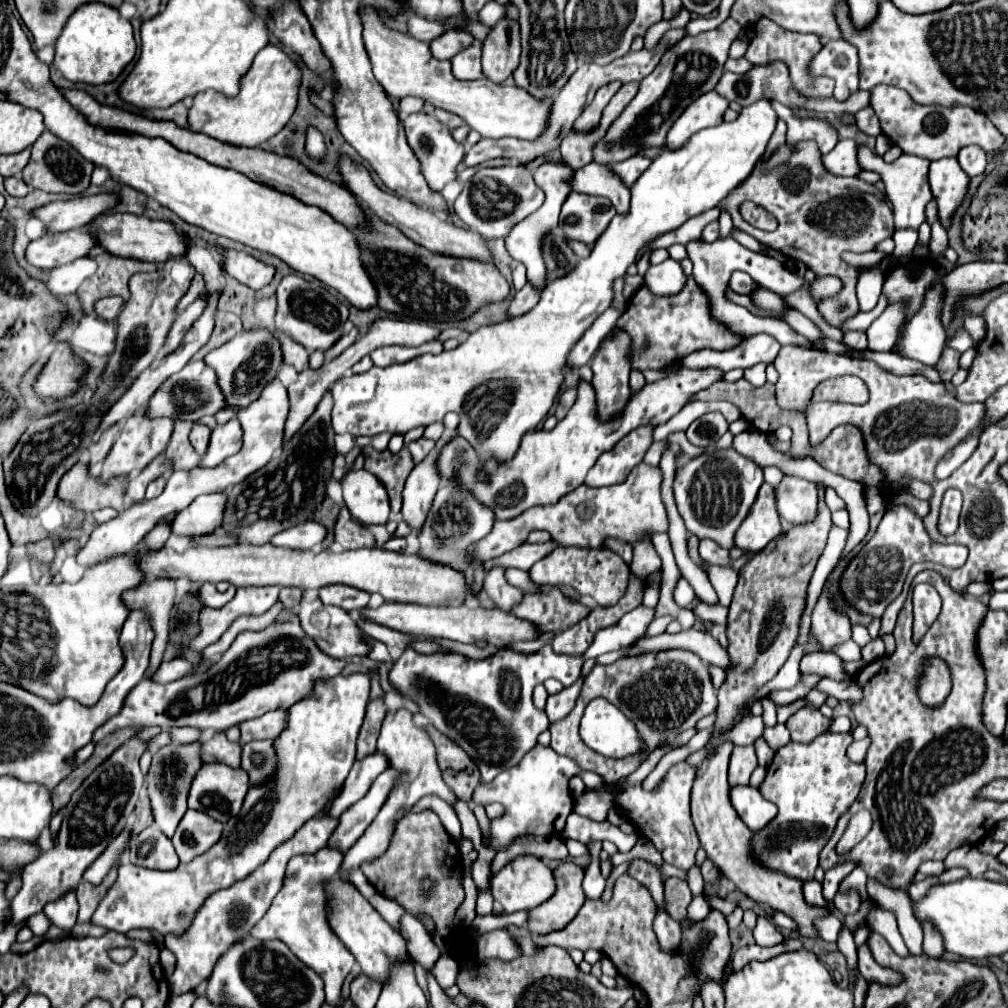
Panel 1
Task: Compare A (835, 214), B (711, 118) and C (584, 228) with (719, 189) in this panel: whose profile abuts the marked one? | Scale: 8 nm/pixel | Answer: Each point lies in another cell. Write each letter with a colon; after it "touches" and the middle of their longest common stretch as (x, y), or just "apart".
A: touches (739, 183)
B: touches (694, 134)
C: touches (604, 230)

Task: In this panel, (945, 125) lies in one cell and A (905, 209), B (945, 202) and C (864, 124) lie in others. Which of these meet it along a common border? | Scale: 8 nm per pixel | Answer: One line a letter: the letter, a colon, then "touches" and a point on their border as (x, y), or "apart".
A: touches (917, 155)
B: touches (943, 157)
C: touches (877, 117)

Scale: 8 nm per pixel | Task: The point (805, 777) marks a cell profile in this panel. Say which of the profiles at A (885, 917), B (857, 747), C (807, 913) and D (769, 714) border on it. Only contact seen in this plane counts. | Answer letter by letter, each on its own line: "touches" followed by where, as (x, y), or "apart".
A: apart
B: touches (850, 758)
C: touches (768, 868)
D: apart

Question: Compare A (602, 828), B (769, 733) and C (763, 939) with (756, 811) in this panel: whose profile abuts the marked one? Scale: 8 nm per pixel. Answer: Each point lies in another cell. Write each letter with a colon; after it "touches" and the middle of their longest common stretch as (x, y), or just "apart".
A: apart
B: apart
C: apart

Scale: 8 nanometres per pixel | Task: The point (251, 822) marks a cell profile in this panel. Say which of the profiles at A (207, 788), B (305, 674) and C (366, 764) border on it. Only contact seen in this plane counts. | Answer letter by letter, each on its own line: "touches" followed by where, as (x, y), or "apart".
A: touches (241, 807)
B: touches (311, 688)
C: touches (344, 780)

